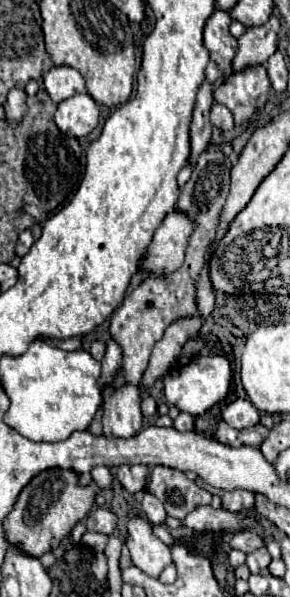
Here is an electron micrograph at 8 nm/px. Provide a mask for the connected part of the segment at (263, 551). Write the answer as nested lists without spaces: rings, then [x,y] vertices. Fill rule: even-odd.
[[[263,546],[263,548],[259,548],[259,550],[248,554],[245,564],[248,566],[251,574],[257,574],[260,572],[261,568],[267,568],[269,562],[271,562],[271,556],[269,556],[267,548]]]

